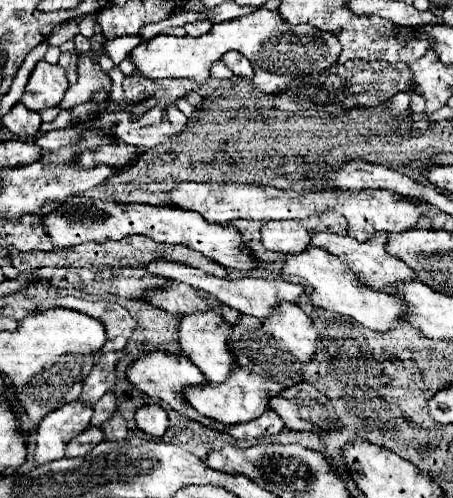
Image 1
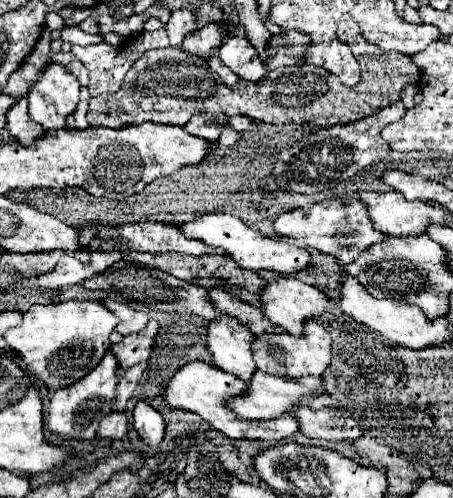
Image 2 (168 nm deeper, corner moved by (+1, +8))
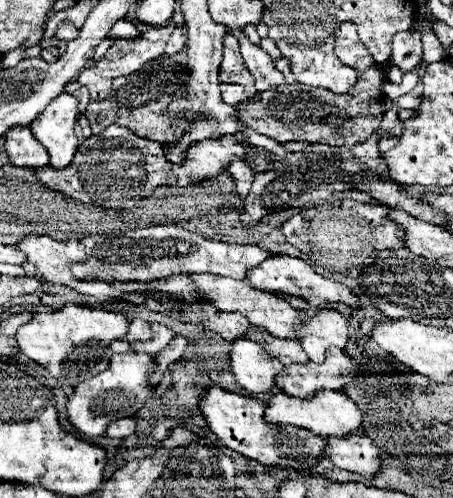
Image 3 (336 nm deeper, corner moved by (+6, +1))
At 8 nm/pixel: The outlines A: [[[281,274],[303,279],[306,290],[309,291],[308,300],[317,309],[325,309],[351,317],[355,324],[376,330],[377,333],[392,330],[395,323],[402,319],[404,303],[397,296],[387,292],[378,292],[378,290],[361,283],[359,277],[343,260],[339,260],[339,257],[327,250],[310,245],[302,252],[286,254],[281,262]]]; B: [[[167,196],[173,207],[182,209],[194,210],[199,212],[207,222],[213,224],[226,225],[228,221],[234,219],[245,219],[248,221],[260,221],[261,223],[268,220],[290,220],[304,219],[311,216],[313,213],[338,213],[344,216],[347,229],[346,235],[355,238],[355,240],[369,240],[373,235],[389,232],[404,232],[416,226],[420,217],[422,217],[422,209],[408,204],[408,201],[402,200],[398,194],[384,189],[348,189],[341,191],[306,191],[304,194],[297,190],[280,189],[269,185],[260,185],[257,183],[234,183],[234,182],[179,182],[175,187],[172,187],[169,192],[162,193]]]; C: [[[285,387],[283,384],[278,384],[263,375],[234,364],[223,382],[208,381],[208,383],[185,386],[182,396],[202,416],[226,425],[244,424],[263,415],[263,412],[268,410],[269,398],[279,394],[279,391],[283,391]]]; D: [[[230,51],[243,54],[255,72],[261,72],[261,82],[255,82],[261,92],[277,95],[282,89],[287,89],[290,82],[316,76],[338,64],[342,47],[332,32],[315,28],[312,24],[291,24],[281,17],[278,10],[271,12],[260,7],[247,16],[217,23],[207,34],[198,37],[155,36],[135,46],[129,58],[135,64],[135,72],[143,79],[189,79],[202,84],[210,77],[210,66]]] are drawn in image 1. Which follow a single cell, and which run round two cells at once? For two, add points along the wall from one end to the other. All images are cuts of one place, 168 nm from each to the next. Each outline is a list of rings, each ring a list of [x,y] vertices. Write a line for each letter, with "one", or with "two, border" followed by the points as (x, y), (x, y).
A: one
B: one
C: one
D: one

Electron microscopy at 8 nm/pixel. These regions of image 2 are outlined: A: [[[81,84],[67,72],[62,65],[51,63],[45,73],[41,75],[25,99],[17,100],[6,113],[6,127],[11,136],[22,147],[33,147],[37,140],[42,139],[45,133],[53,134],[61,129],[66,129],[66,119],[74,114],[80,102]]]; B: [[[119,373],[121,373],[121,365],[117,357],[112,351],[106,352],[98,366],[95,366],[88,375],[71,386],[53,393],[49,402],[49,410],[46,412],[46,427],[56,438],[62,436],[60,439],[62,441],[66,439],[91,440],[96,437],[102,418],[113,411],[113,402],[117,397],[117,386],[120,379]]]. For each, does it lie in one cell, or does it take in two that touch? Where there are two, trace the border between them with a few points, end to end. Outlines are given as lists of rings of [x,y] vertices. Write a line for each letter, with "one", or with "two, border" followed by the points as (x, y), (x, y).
A: two, border (26, 98), (28, 115), (45, 132)
B: one

